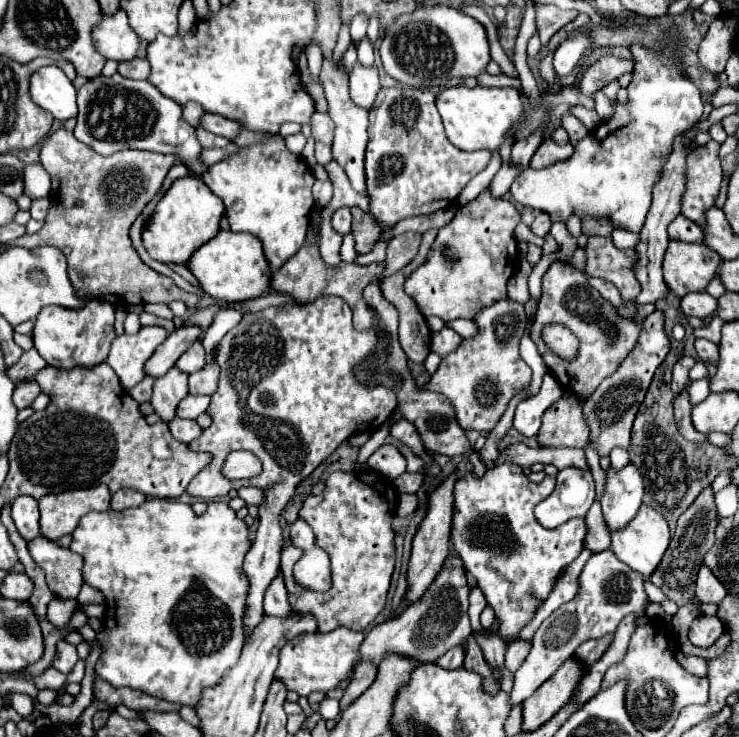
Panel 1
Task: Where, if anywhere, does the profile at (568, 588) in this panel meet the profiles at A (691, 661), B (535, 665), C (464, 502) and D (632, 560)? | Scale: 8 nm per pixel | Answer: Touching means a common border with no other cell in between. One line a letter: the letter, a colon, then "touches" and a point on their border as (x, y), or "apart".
A: apart
B: touches (564, 602)
C: touches (550, 592)
D: apart

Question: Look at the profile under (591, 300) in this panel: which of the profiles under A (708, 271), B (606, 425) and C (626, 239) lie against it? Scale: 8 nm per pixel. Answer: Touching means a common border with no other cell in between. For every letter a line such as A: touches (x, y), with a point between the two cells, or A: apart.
A: apart
B: touches (620, 364)
C: apart

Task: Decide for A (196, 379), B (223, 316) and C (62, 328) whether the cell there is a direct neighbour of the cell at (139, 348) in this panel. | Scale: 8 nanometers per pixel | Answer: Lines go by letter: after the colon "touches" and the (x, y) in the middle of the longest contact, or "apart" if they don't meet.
A: apart
B: apart
C: touches (110, 348)

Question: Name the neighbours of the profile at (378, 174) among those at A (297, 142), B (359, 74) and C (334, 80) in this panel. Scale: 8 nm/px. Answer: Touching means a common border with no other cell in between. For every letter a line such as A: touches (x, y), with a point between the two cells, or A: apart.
A: apart
B: touches (375, 99)
C: touches (364, 154)

